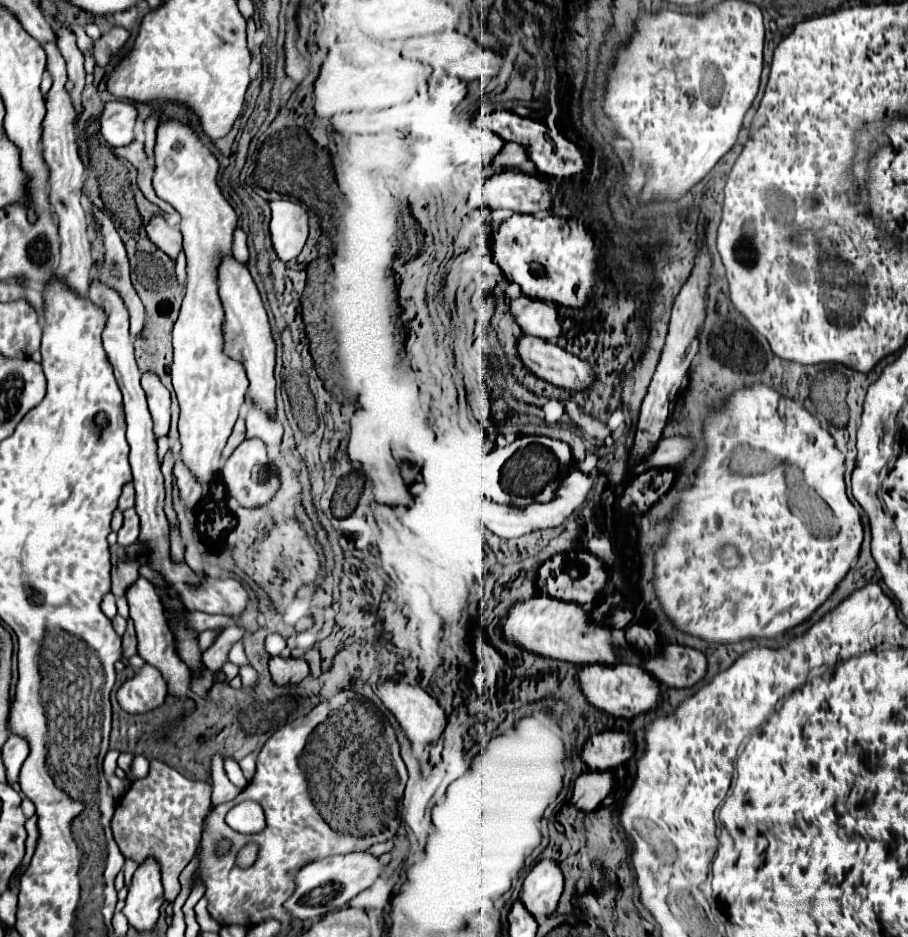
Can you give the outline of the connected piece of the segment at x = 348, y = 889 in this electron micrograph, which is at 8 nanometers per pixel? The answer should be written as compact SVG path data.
M353 852L345 856L329 856L325 860L313 862L311 866L305 866L297 874L297 890L285 902L285 908L297 918L297 920L317 920L323 918L331 910L343 908L353 896L367 890L383 872L383 862L369 854L369 852Z

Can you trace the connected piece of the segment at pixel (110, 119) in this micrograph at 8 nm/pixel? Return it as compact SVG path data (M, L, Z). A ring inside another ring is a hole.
M107 102L101 114L101 134L111 146L129 146L135 140L137 108L131 102Z

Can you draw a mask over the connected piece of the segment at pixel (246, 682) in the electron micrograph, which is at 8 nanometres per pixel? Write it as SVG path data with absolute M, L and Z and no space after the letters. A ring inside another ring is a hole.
M241 666L239 676L243 678L243 686L247 686L247 688L257 684L257 670L253 666Z

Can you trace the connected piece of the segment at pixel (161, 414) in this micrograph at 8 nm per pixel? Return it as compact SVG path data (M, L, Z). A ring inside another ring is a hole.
M145 372L141 384L145 394L149 396L149 410L153 414L155 434L157 438L161 438L169 432L171 424L171 392L163 386L161 378L155 372Z

